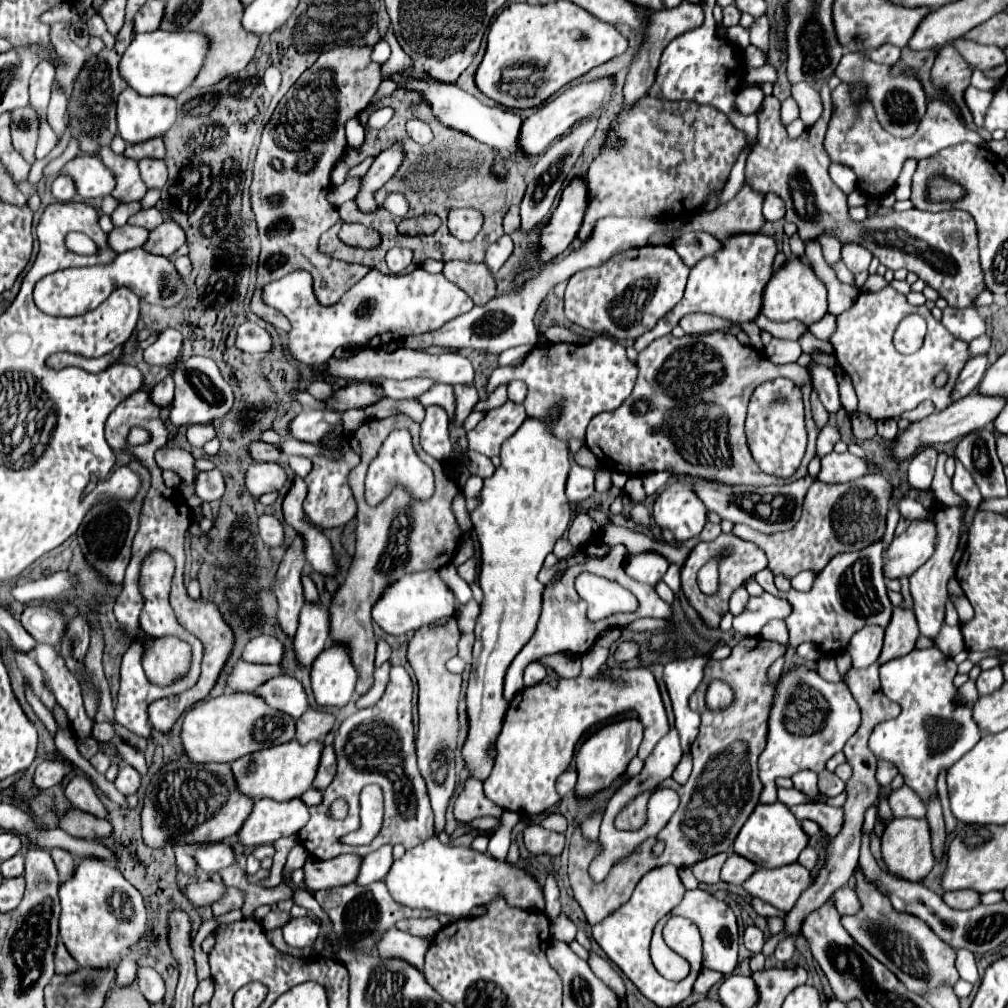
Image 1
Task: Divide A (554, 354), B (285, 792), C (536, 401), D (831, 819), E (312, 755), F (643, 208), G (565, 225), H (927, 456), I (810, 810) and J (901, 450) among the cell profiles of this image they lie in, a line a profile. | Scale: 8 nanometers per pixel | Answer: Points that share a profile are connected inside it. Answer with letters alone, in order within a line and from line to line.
A C
B E
D I
F
G
H
J

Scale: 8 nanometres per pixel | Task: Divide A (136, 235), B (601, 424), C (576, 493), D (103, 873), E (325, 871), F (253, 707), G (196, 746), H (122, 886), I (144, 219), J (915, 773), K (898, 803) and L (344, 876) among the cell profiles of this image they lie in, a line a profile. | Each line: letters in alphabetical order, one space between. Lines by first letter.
A
B
C
D H
E L
F G
I
J
K

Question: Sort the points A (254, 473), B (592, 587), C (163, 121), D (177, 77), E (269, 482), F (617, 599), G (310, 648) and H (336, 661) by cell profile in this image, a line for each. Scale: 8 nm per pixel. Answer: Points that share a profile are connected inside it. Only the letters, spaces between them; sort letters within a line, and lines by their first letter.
A E
B F
C
D
G
H

